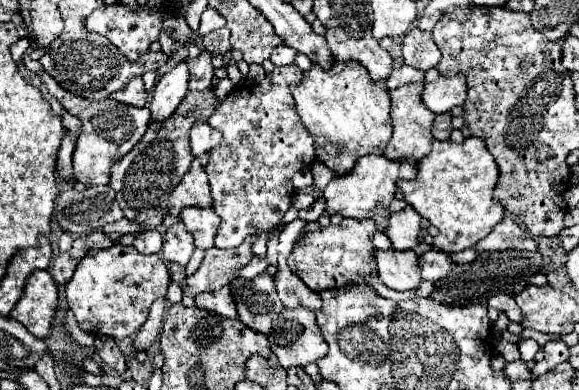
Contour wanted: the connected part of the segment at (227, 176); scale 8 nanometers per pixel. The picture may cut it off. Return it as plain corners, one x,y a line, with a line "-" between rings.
296,64
274,68
274,72
266,74
262,82
246,82
234,88
208,120
212,128
222,132
222,144
210,152
206,166
214,200
212,208
222,218
216,234
216,248
236,248
248,234
262,234
280,224
294,194
292,176
316,160
314,138
308,134
308,130
304,130
292,98
292,84
298,84
300,76
302,70

